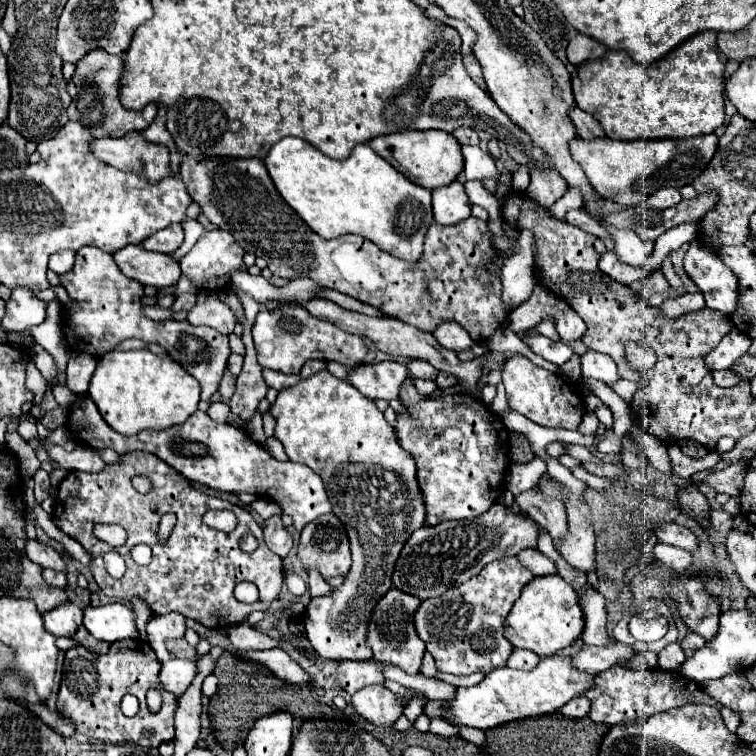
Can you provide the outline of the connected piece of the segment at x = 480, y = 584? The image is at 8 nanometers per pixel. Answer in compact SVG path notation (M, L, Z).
M505 556L493 560L477 576L443 596L423 600L421 610L417 610L415 616L415 628L421 640L425 640L427 650L433 654L437 670L449 674L489 674L503 668L513 652L511 642L505 638L503 624L523 586L533 578L531 570L527 570L517 556Z

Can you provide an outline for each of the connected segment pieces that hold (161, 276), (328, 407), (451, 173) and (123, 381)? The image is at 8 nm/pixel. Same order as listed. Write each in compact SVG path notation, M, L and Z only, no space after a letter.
M125 246L117 250L113 258L125 276L141 282L143 286L175 286L181 276L177 260L167 254L149 252L143 246Z
M321 370L299 384L279 392L275 404L269 408L275 416L275 436L281 440L291 462L301 462L313 468L321 476L327 488L331 488L333 514L343 522L345 532L351 540L353 566L345 576L343 586L335 588L329 596L311 598L305 614L305 632L311 646L323 658L335 660L371 660L371 652L365 648L365 624L369 622L369 612L373 604L391 588L391 576L395 560L409 540L409 536L425 526L425 498L417 484L417 470L413 456L403 450L397 442L395 428L387 424L383 412L375 406L373 400L363 396L353 384L335 378L331 372Z
M405 130L395 134L383 134L369 142L369 146L387 162L399 162L403 168L409 170L409 180L435 190L441 186L451 184L457 180L457 176L463 170L463 154L461 144L457 144L457 138L453 134L447 134L443 130Z
M147 348L129 352L107 352L99 358L89 392L103 420L119 434L139 430L167 430L185 422L199 404L199 382L169 356L151 354Z

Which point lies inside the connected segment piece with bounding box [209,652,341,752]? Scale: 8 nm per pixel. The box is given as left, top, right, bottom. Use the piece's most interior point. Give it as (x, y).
(247, 691)

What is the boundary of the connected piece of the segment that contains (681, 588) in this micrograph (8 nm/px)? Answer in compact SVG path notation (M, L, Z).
M703 574L691 578L677 578L667 586L669 600L675 602L677 614L685 626L705 640L711 640L719 626L721 602L707 590L707 580Z

